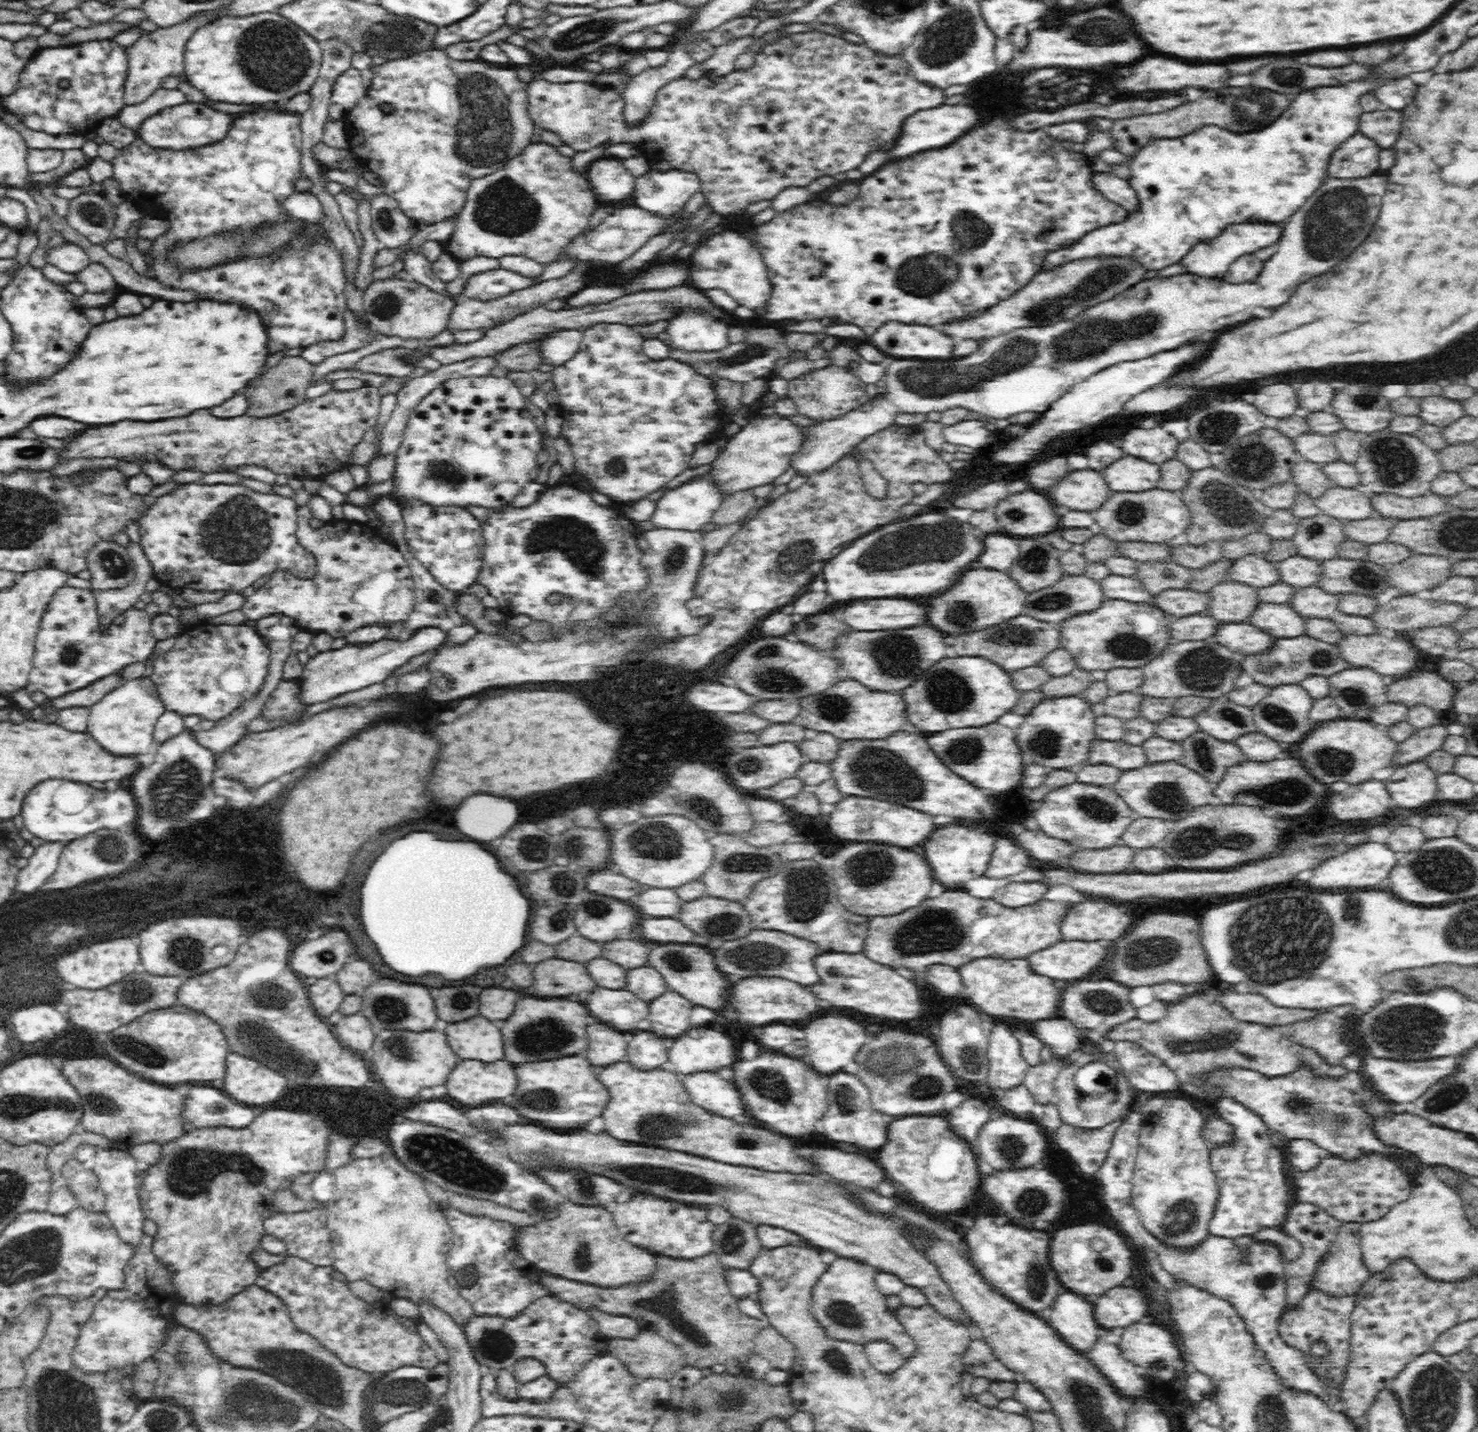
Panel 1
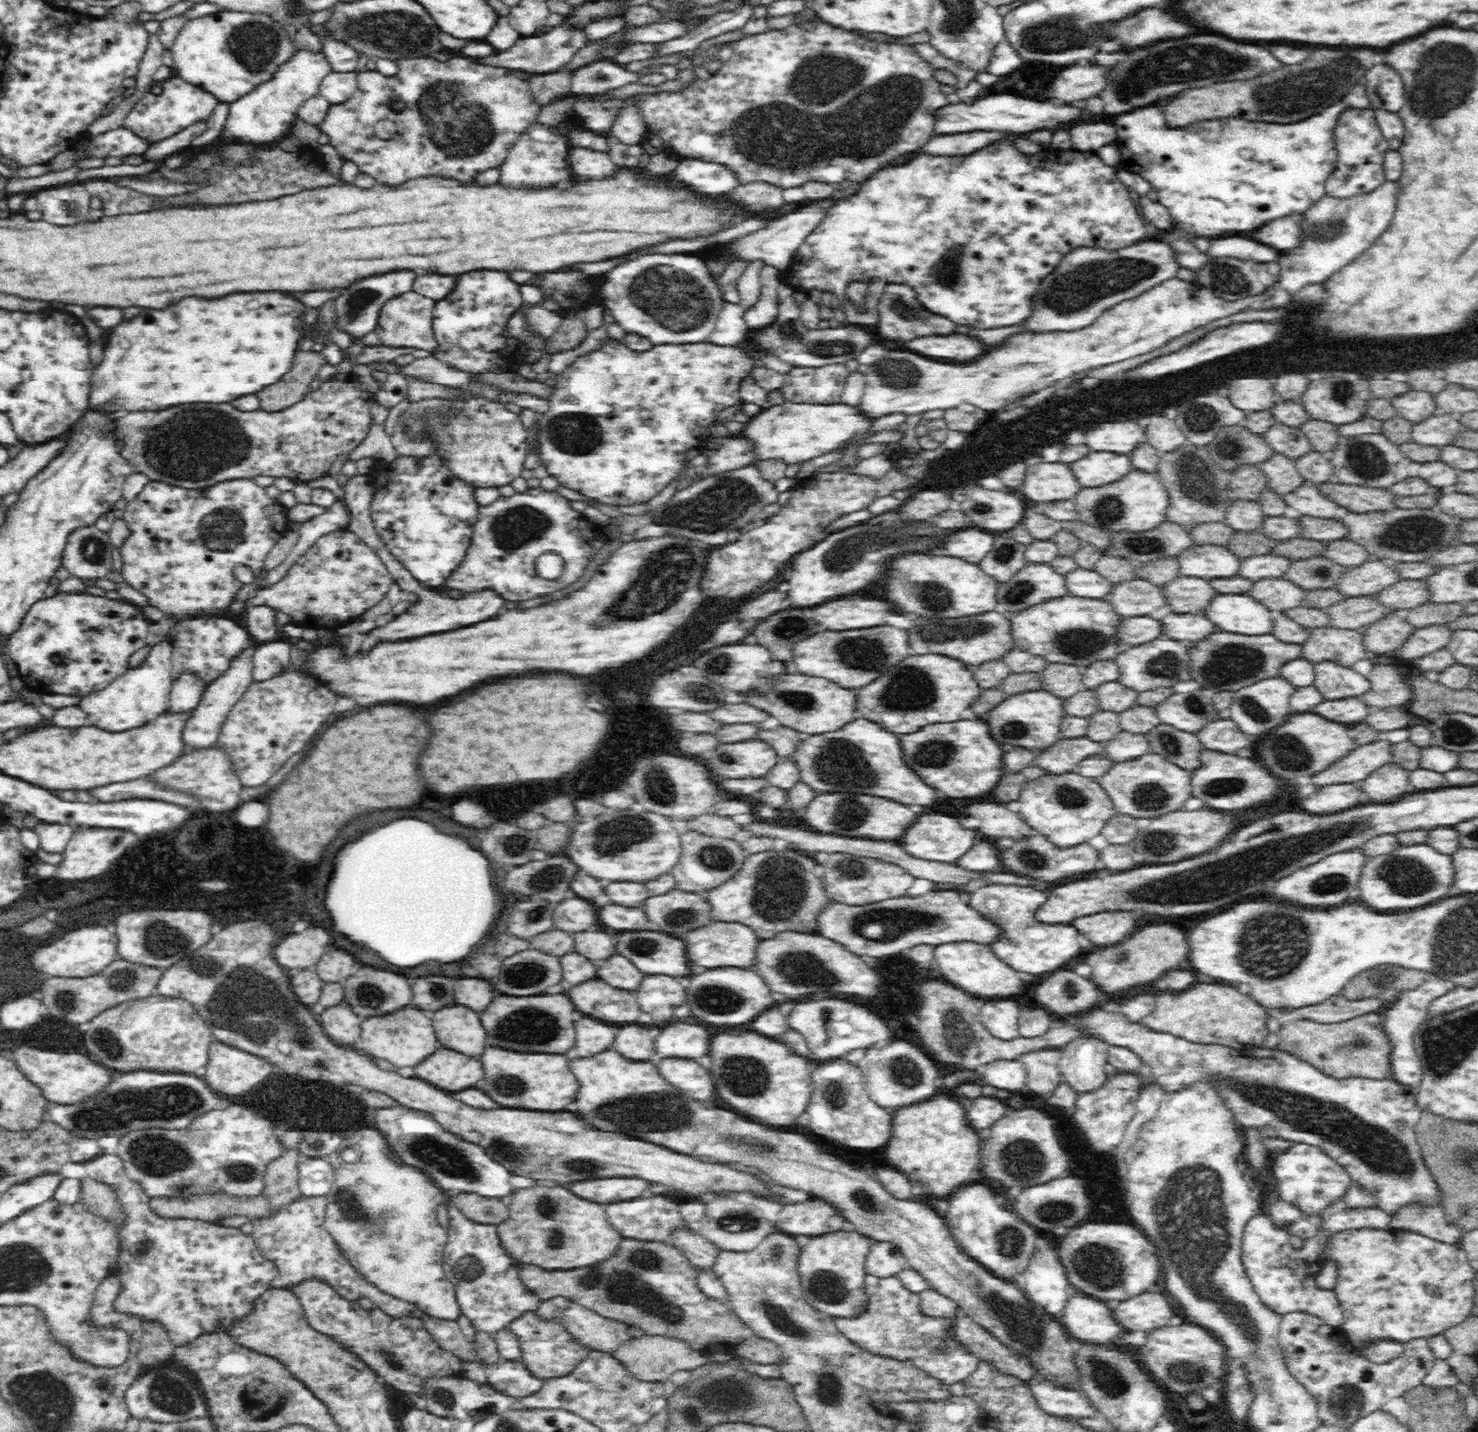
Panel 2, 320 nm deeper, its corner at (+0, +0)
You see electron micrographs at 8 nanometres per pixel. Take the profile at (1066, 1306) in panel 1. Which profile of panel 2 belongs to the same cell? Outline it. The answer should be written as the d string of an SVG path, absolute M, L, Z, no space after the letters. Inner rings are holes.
M1055 1244L1038 1250L1024 1274L1011 1279L1026 1296L1044 1308L1050 1316L1064 1316L1068 1302L1078 1292L1067 1279L1064 1265L1059 1261Z

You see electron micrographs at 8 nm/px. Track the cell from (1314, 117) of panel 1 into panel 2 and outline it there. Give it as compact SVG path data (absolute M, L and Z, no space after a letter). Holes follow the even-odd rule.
M1344 99L1327 107L1320 114L1304 121L1292 123L1248 122L1238 118L1220 118L1208 122L1194 122L1182 130L1166 130L1158 122L1158 108L1140 108L1128 114L1114 118L1114 128L1118 136L1121 154L1121 168L1140 174L1150 182L1158 195L1158 202L1169 214L1170 228L1156 233L1156 242L1167 244L1173 250L1174 260L1188 270L1198 271L1208 260L1205 253L1200 253L1194 240L1230 236L1232 232L1244 232L1264 226L1270 220L1286 218L1292 214L1302 214L1322 195L1326 194L1326 181L1335 170L1337 152L1335 149L1334 130L1338 120L1350 106Z

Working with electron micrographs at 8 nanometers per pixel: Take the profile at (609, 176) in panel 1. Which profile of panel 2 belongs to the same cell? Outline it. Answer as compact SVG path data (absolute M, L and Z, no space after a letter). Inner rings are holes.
M583 147L570 148L570 164L572 170L586 180L608 180L618 172L618 166L610 160L609 153Z

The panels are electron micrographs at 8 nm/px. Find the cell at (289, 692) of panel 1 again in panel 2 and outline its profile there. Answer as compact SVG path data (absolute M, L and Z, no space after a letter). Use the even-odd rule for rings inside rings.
M284 671L280 676L270 678L270 680L254 681L242 695L242 698L232 707L228 713L228 718L224 721L224 726L220 730L217 746L222 747L232 763L234 769L240 777L244 786L262 786L270 780L270 776L282 768L282 764L296 752L304 748L304 744L310 740L310 736L316 734L316 730L322 726L322 722L334 712L338 698L326 688L326 686L316 686L318 682L310 675Z

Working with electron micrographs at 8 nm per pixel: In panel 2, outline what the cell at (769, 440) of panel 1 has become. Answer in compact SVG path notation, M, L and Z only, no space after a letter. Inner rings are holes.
M786 401L782 406L770 406L751 417L746 428L740 432L740 437L751 445L755 465L762 461L779 461L788 466L801 464L824 456L850 442L852 438L862 440L869 436L868 428L872 426L874 418L859 416L856 406L846 404L814 404L795 403Z

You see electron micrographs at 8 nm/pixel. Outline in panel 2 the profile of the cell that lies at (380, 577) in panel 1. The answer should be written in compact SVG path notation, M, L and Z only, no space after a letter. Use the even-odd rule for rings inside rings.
M347 529L336 530L318 538L294 562L284 578L270 586L258 589L256 594L244 604L244 610L252 608L252 606L270 606L270 608L290 616L293 618L293 624L298 624L306 630L335 630L338 626L354 621L354 618L358 618L359 615L368 612L370 608L382 603L389 594L390 586L393 586L394 583L394 577L390 575L386 563L375 550L372 550L372 547Z

